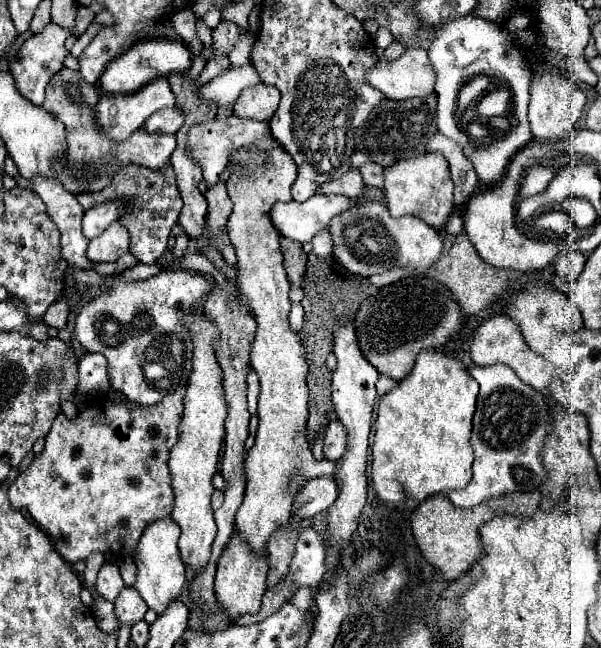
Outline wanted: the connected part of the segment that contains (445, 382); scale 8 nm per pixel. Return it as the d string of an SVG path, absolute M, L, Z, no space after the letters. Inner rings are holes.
M430 349L416 357L412 373L404 381L400 381L392 391L388 391L378 403L376 435L372 445L372 483L378 499L388 503L390 507L404 505L406 511L412 511L428 495L448 493L452 489L462 489L470 483L474 461L470 433L476 395L478 385L468 373L468 367L450 353Z

